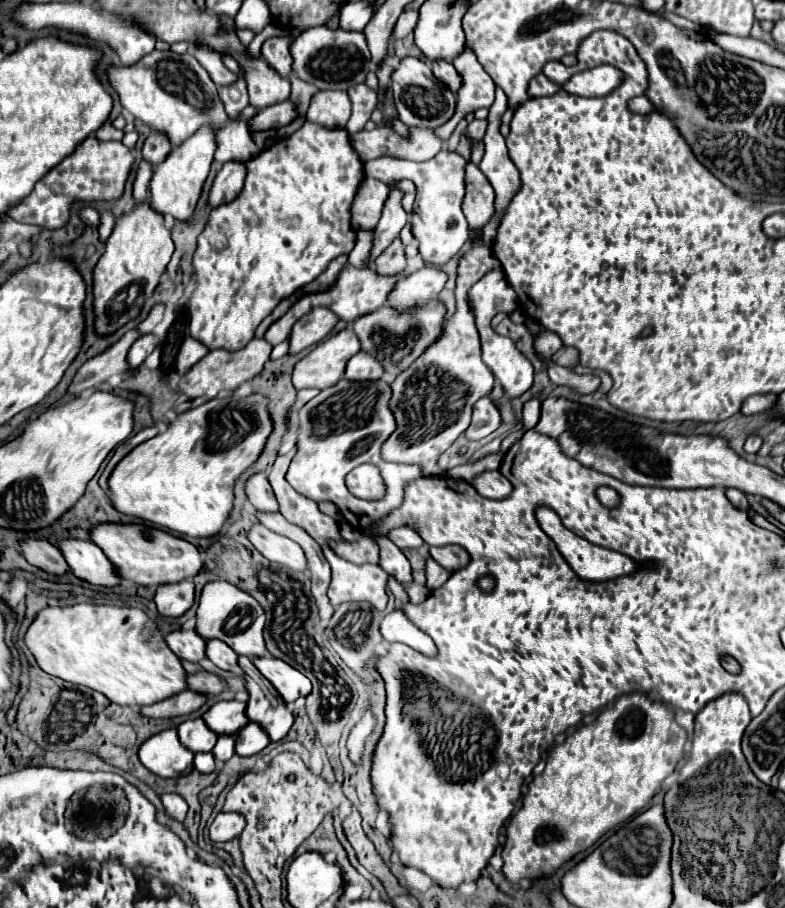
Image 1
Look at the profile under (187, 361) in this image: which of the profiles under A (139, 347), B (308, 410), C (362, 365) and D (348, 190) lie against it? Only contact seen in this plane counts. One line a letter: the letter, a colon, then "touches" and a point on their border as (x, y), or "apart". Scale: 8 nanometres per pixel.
A: apart
B: apart
C: apart
D: touches (198, 340)

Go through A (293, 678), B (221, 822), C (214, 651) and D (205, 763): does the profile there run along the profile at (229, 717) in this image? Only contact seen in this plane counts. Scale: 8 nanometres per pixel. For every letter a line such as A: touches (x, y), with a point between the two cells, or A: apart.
A: apart
B: apart
C: apart
D: apart

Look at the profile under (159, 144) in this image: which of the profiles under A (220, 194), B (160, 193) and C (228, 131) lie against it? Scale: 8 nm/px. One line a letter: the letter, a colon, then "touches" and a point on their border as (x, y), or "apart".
A: apart
B: touches (165, 158)
C: touches (164, 133)

